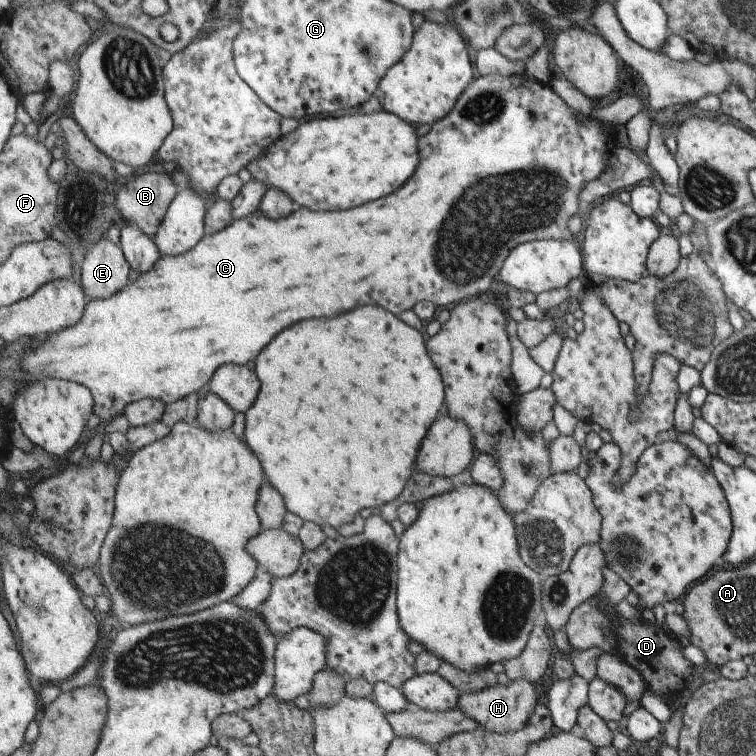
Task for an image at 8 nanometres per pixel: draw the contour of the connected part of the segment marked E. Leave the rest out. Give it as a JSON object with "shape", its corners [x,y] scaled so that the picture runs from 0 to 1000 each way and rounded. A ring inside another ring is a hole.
{"shape":[[[139,315],[122,324],[120,333],[111,339],[106,352],[106,374],[116,399],[144,394],[165,381],[173,356],[164,329],[147,317]]]}

